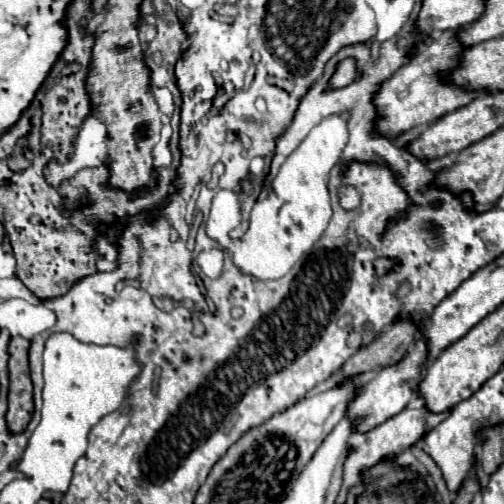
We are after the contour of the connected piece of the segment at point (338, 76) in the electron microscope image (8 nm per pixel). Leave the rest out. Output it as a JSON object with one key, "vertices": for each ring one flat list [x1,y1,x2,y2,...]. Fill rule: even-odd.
{"vertices":[[352,58,340,62,334,78,332,78,332,86,346,86,348,82,352,82,352,78,356,78,356,64,352,62]]}

